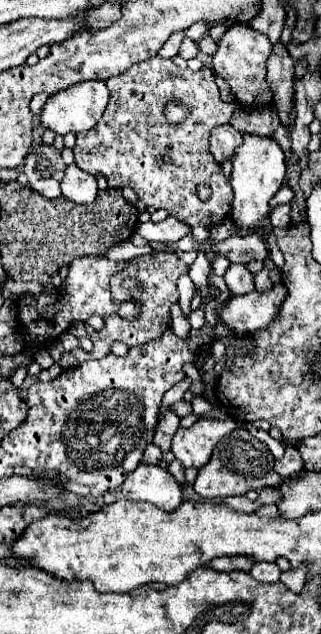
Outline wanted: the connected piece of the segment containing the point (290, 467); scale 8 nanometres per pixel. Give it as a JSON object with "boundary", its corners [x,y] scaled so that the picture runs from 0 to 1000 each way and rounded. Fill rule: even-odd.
{"boundary":[[[894,703],[882,722],[857,729],[850,741],[857,741],[869,751],[907,751],[907,748],[938,744],[938,741],[944,741],[944,732],[938,732],[938,716],[925,713],[925,707],[919,707],[919,703]]]}

